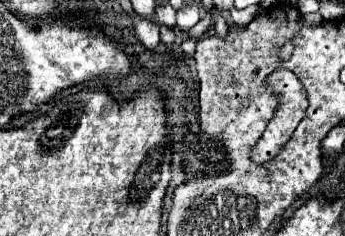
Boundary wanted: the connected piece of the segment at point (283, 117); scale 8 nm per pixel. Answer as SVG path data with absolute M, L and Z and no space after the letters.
M277 69L277 71L273 71L273 73L267 77L265 85L277 95L279 105L277 105L273 117L269 119L269 123L267 123L267 127L265 127L265 131L263 131L263 135L261 135L261 139L251 147L251 159L253 159L253 163L259 163L259 165L265 163L267 159L273 159L273 157L277 155L277 151L279 151L281 145L285 145L285 141L291 137L291 133L293 133L295 127L299 125L299 121L303 119L305 109L307 109L307 97L305 97L303 85L299 83L299 79L297 79L291 71L287 71L287 69Z

